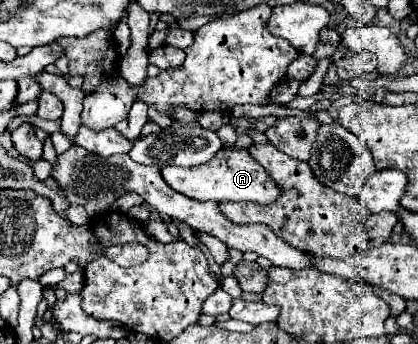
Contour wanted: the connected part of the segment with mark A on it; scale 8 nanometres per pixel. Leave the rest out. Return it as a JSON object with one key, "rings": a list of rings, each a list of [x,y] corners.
{"rings":[[[222,147],[218,157],[206,165],[198,167],[164,167],[164,181],[178,193],[198,199],[198,201],[256,201],[268,203],[278,199],[278,187],[270,181],[270,175],[246,153],[246,149],[236,151],[232,147]]]}

